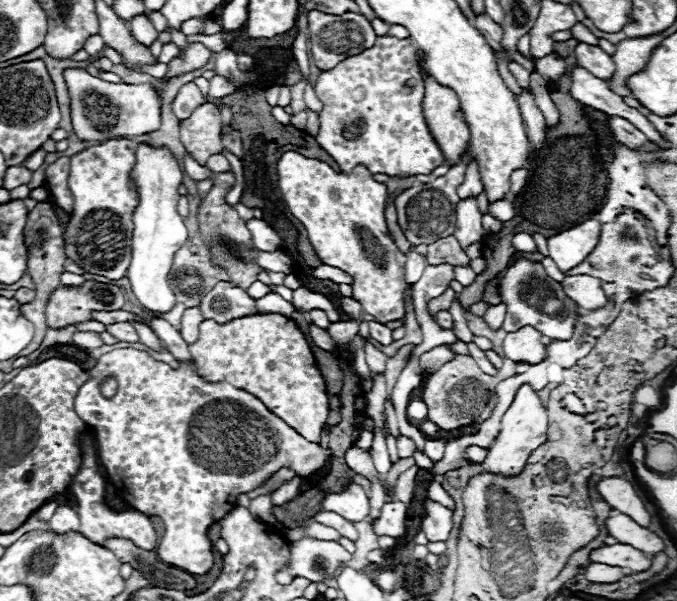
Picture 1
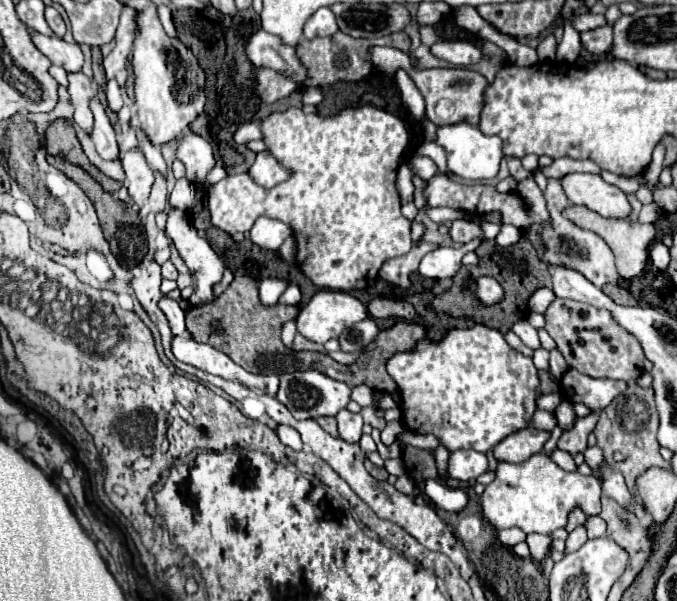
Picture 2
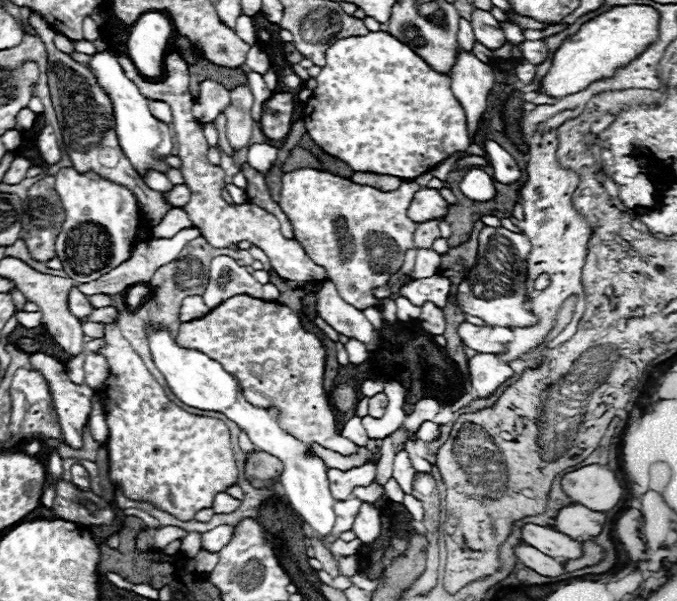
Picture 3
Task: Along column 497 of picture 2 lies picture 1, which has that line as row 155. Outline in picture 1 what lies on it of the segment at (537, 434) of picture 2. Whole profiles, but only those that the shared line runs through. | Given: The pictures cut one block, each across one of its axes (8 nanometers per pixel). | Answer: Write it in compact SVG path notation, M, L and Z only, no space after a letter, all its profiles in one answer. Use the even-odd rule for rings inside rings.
M422 52L416 54L416 62L418 62L420 70L422 70L424 88L426 88L426 96L424 96L424 104L422 104L422 108L424 108L424 118L426 118L426 122L428 122L428 128L430 128L434 140L438 142L440 150L444 152L446 160L448 160L450 164L456 164L458 158L460 158L460 154L464 152L468 140L470 140L470 128L468 128L468 124L464 122L464 114L462 114L462 110L460 110L458 96L456 96L456 92L452 92L452 88L444 88L442 84L436 84L436 80L432 80L432 76L424 72L424 54L422 54Z

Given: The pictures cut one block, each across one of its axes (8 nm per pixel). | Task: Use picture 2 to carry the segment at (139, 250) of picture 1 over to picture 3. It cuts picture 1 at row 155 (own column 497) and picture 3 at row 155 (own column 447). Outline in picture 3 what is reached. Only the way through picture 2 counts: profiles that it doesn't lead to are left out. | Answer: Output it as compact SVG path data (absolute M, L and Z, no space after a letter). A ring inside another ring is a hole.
M104 50L104 52L96 52L92 54L92 60L86 64L92 74L96 76L96 82L100 84L100 88L108 94L110 102L112 102L112 112L114 112L114 130L118 136L118 144L122 148L122 152L128 156L130 164L134 166L134 170L138 174L144 174L146 170L158 170L164 172L168 168L168 164L164 162L156 162L154 156L166 156L172 152L172 134L170 134L170 126L156 120L150 110L148 110L148 98L140 94L138 86L124 74L118 58L114 52Z

